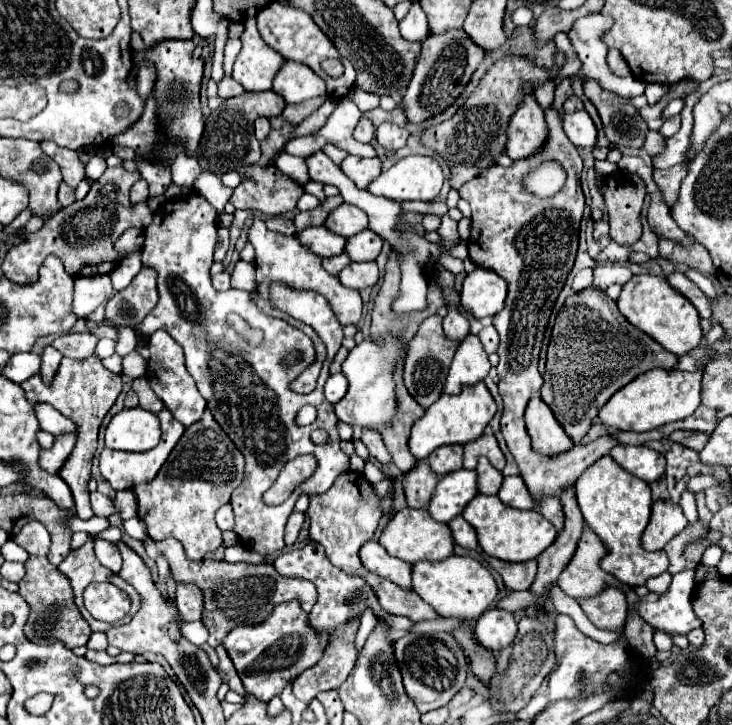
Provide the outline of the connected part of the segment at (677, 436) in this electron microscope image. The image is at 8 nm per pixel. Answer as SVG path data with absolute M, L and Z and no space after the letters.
M674 431L670 435L670 439L676 441L676 443L680 443L680 445L684 445L684 447L694 449L694 451L702 451L704 445L708 443L710 435L702 433L702 431Z

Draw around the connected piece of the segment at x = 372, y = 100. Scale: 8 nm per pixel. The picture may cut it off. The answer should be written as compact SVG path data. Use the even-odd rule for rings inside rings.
M354 87L348 97L358 105L360 111L370 111L370 109L376 109L378 107L378 97L372 95L372 93L366 93L366 91L360 91L358 87Z

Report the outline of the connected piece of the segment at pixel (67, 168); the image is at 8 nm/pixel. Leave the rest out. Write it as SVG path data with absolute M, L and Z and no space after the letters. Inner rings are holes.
M42 141L40 143L42 151L54 159L62 171L62 177L64 181L70 185L70 187L76 187L82 179L86 179L86 173L84 173L84 165L78 161L76 153L70 151L70 149L64 149L52 141Z

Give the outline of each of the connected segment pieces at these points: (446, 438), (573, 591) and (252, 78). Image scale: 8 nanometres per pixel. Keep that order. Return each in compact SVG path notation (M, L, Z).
M484 381L472 387L462 387L460 395L440 395L440 399L432 403L426 409L426 413L420 419L416 419L416 423L412 423L408 449L416 459L426 459L434 449L442 445L454 445L454 443L464 445L468 441L474 441L484 433L484 427L490 423L494 413L496 403L488 393Z
M584 527L576 555L574 555L572 563L560 573L558 587L572 599L596 597L606 587L618 587L626 593L626 599L630 605L636 603L636 599L640 599L640 597L634 593L634 589L630 589L628 585L620 585L616 581L616 577L612 577L600 569L598 561L602 555L604 555L604 545L600 543L600 539L594 535L594 531L590 527Z
M248 19L246 31L242 33L242 49L236 57L232 77L246 91L268 91L282 63L284 57L262 41L256 19Z

